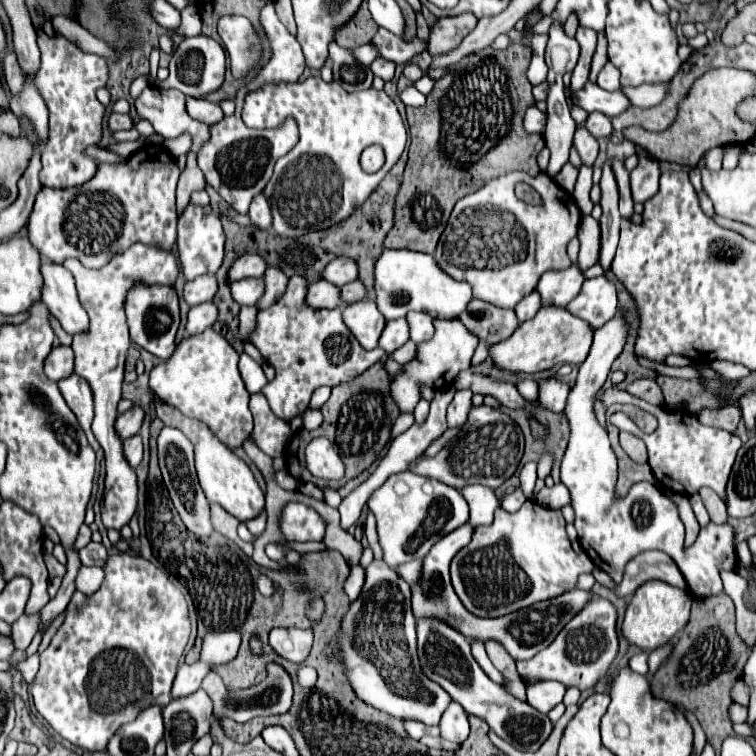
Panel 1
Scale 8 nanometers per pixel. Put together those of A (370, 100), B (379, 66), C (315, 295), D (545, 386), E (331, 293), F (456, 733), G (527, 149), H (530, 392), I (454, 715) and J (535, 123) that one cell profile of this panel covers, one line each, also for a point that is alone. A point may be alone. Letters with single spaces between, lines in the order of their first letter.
A
B
C E
D
F I
G
H
J

